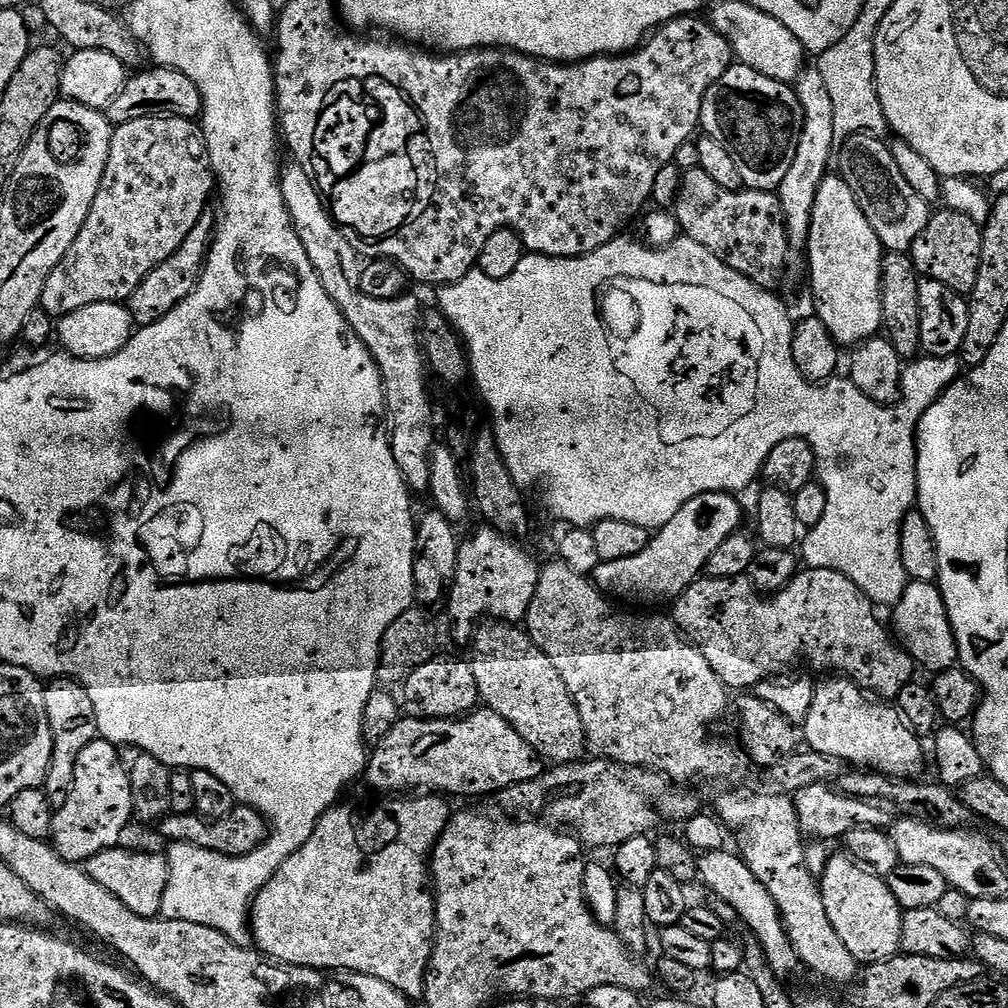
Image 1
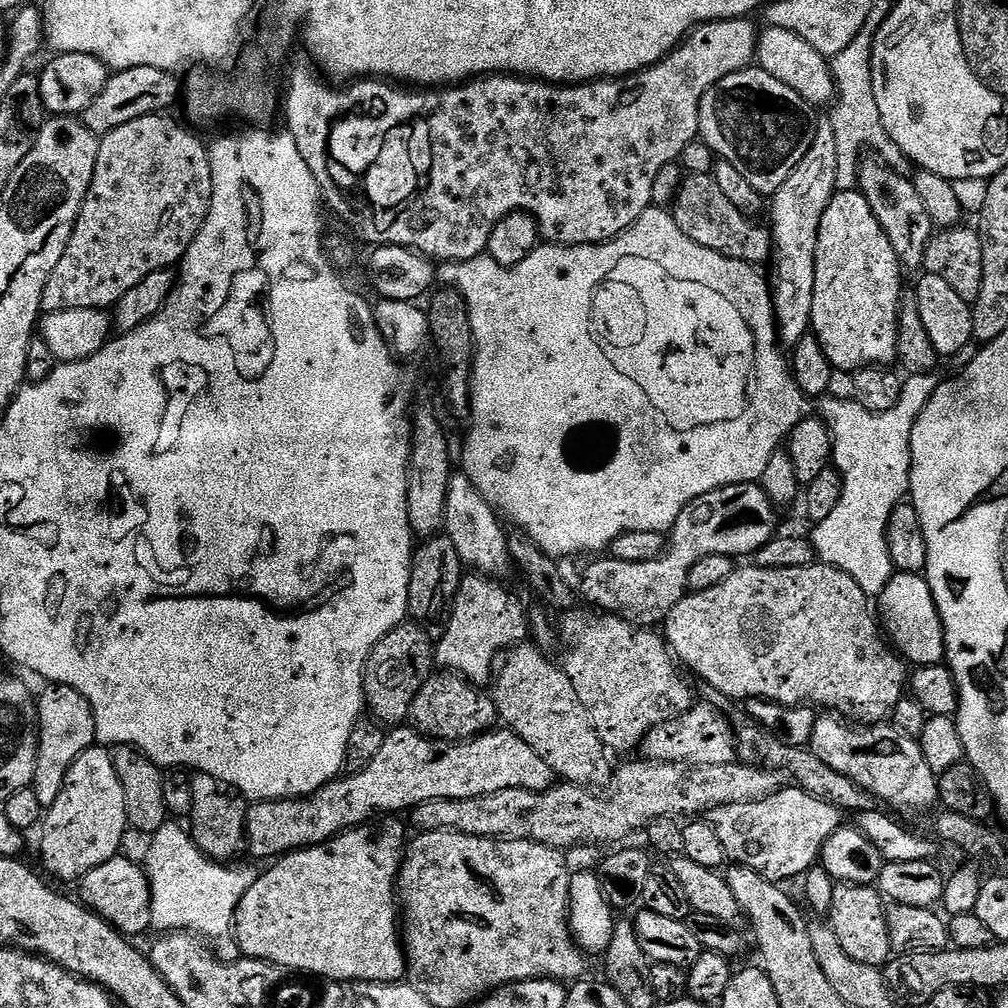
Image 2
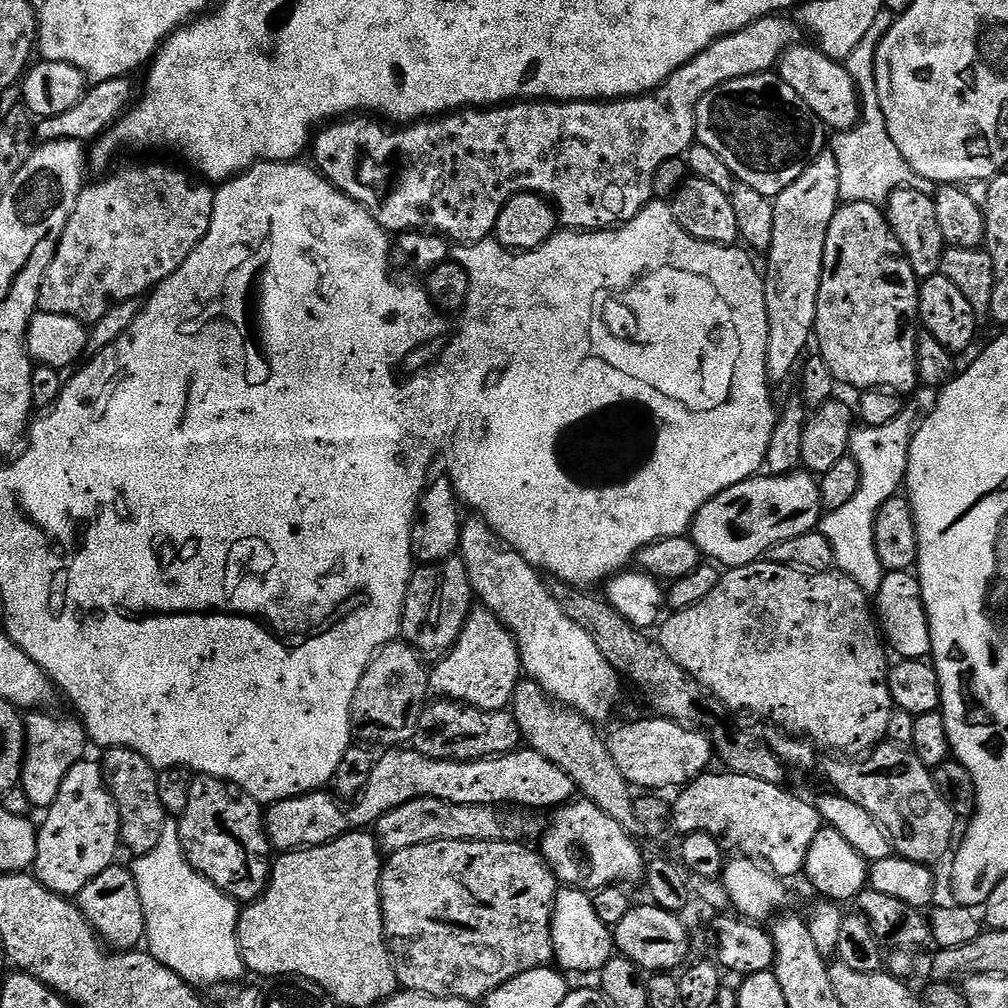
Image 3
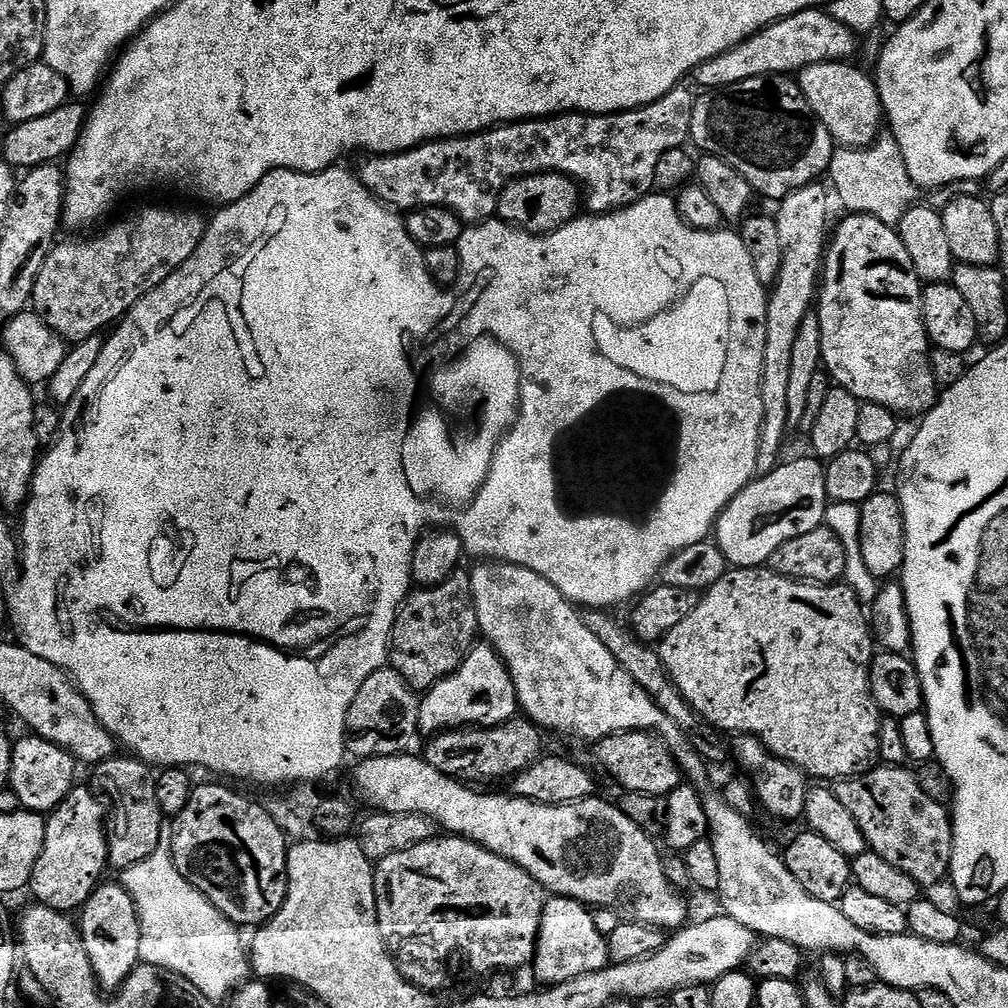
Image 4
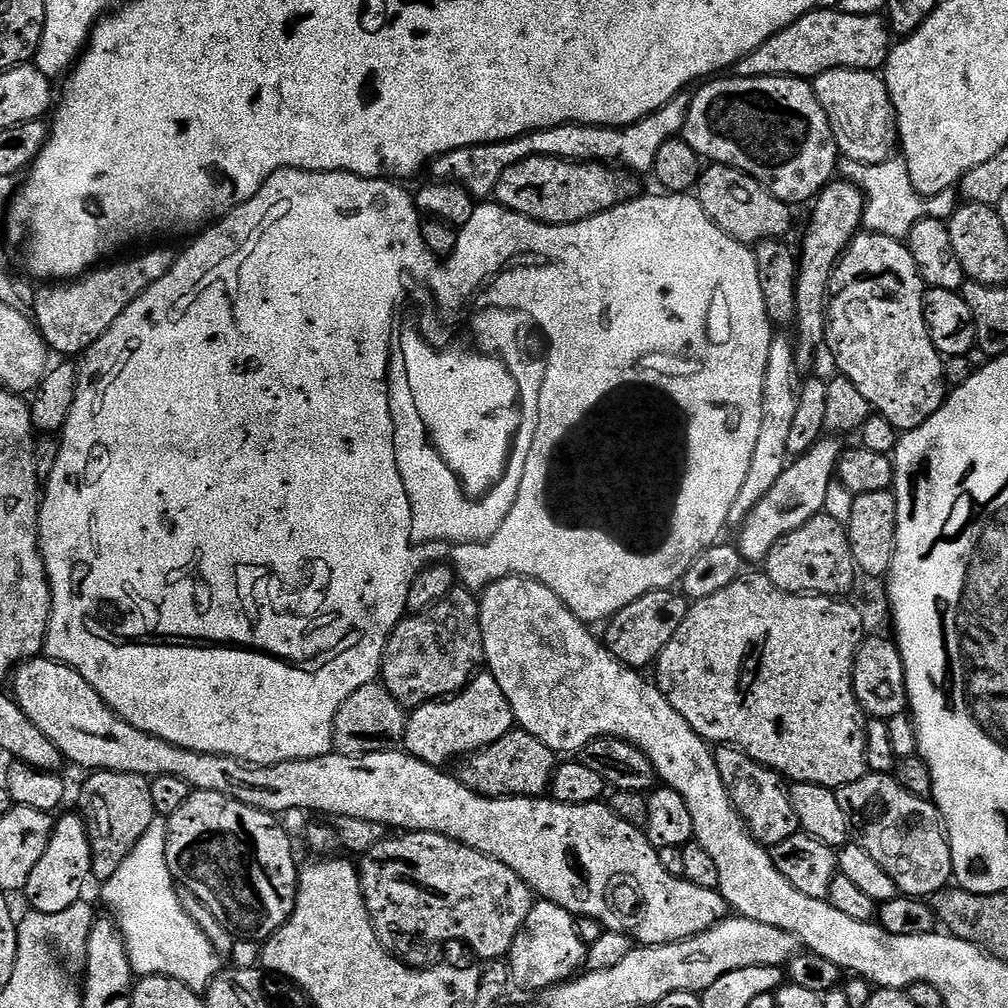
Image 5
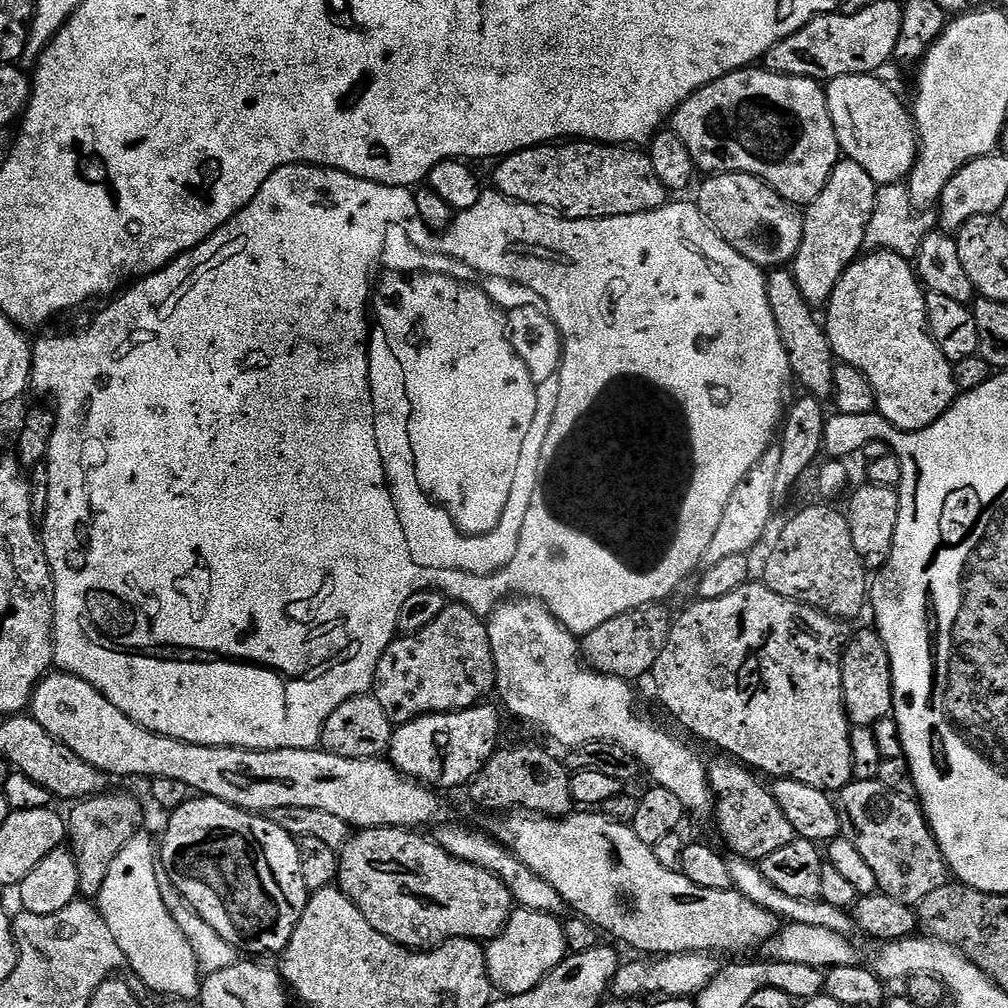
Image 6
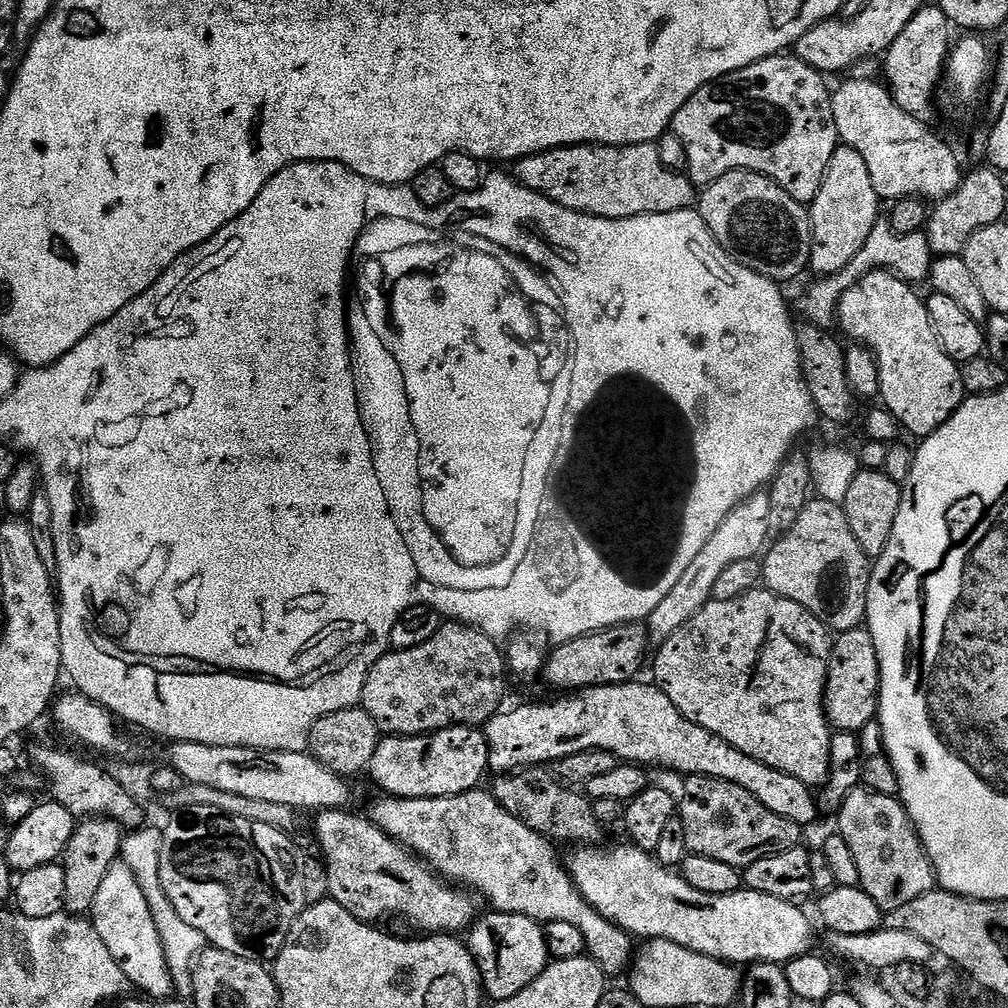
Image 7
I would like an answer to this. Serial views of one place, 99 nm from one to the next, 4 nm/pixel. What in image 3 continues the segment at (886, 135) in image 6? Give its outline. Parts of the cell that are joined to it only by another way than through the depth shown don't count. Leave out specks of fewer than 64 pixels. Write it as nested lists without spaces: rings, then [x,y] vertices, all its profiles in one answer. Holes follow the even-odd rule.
[[[797,42],[786,49],[778,61],[778,74],[782,82],[792,87],[794,94],[810,106],[821,124],[832,130],[847,130],[860,119],[860,96],[856,93],[856,84],[841,61],[831,60],[819,47],[808,44]]]

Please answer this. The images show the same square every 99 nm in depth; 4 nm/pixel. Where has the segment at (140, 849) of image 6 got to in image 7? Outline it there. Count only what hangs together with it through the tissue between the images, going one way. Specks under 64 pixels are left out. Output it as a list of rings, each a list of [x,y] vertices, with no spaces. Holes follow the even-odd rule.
[[[116,863],[106,878],[102,878],[102,886],[94,898],[90,919],[101,935],[102,942],[106,942],[109,947],[110,954],[114,954],[118,966],[122,966],[122,974],[130,978],[137,993],[145,992],[157,1002],[163,1002],[173,995],[172,972],[168,969],[170,961],[160,941],[158,926],[154,926],[154,918],[150,914],[146,894],[142,894],[142,886],[138,886],[138,878],[134,878],[124,863]]]

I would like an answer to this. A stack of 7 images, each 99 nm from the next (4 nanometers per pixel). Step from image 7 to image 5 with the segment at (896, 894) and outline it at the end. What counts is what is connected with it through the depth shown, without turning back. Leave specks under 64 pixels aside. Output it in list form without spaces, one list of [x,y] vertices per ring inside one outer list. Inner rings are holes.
[[[869,774],[858,778],[858,782],[850,782],[835,789],[835,793],[842,810],[846,810],[852,820],[862,850],[866,850],[866,854],[870,854],[870,858],[874,858],[874,862],[878,862],[878,866],[882,866],[882,870],[886,870],[890,878],[894,878],[899,893],[913,898],[931,898],[953,883],[948,833],[944,831],[944,821],[931,799],[910,794],[910,790],[903,788],[892,774]]]

